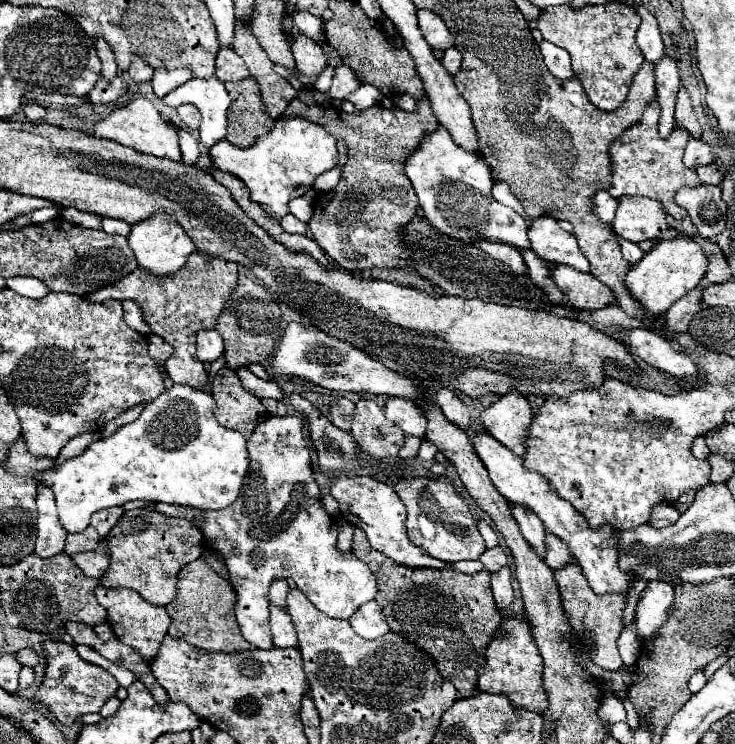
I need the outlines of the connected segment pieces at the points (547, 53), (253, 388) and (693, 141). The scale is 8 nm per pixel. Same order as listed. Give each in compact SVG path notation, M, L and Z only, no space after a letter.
M543 40L543 62L545 62L545 66L549 68L549 72L555 76L555 78L561 78L561 80L567 80L567 78L571 78L573 76L573 68L571 68L571 56L563 50L563 48L559 48L559 46L555 46L555 44L551 44L551 42L547 42L547 40Z
M237 368L235 374L239 376L241 386L259 398L275 398L275 400L285 398L285 392L273 380L261 380L249 368Z
M689 138L687 146L685 146L685 156L683 156L683 164L687 164L689 168L699 168L703 164L711 164L713 162L713 152L711 146L699 138Z

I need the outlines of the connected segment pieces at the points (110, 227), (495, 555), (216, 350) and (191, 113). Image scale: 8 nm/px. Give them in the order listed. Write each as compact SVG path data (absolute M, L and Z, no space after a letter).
M103 218L103 230L107 234L119 234L119 236L129 236L131 232L131 224L123 222L123 220L113 220L113 218Z
M499 546L485 550L483 556L479 556L479 560L483 562L485 570L489 570L489 572L497 572L507 564L507 556L505 556L503 548L499 548Z
M201 330L197 334L197 358L201 362L213 362L223 354L223 338L217 330Z
M183 104L179 106L177 108L177 114L187 128L191 128L191 130L197 130L197 128L199 128L201 114L193 104Z

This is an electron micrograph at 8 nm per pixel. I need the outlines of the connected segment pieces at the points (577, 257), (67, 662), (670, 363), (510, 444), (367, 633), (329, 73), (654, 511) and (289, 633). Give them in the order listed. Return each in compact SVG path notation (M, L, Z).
M535 218L529 228L531 248L551 264L567 264L581 272L589 272L589 260L577 246L573 234L559 228L555 218Z
M45 640L43 656L47 658L47 668L43 682L35 692L35 700L45 708L49 708L63 726L71 726L83 714L99 712L101 706L107 702L107 698L113 698L117 694L119 684L115 684L115 678L103 672L103 668L95 668L93 664L79 660L79 654L71 644L59 640Z
M631 328L629 344L631 344L633 352L637 352L637 356L641 360L645 360L649 366L653 366L661 372L667 372L675 378L689 376L689 374L705 376L705 372L701 372L685 352L675 350L667 338L663 338L661 334L655 334L647 328Z
M519 394L501 396L481 414L485 430L517 456L523 456L525 452L525 440L531 418L533 414L527 398Z
M375 600L359 606L357 612L349 618L349 622L351 622L353 630L363 638L373 640L373 638L379 638L389 632L389 626L387 626L387 620L381 612L381 606Z
M327 64L327 66L323 68L323 72L317 76L317 80L315 80L315 88L317 88L319 92L327 92L329 86L331 86L331 78L333 78L333 68Z
M655 504L651 508L649 524L653 528L667 528L667 526L675 524L677 518L679 518L679 512L675 508L671 508L671 504Z
M271 606L271 632L277 648L297 648L297 634L285 608Z

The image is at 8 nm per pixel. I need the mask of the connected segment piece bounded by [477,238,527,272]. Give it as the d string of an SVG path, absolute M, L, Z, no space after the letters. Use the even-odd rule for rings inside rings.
M479 238L477 244L489 256L493 256L497 260L503 260L509 268L515 268L515 272L527 272L527 266L523 264L523 258L521 258L519 250L513 248L511 244L495 242L495 240L489 240L489 238Z

